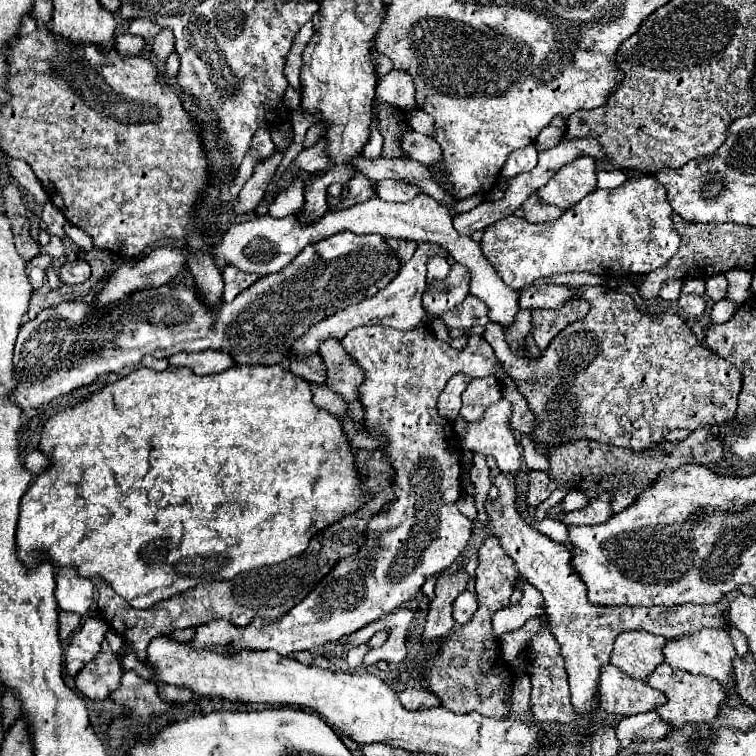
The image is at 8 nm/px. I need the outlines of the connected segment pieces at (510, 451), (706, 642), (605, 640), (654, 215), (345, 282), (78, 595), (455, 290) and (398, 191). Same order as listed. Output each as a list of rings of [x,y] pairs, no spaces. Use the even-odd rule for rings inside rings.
[[[501,398],[497,404],[489,406],[481,422],[469,424],[467,434],[461,436],[461,446],[485,456],[493,456],[501,472],[519,474],[521,452],[515,444],[513,432],[509,428],[511,404]]]
[[[701,628],[695,634],[689,636],[677,636],[677,638],[667,638],[667,644],[663,648],[663,662],[671,664],[679,670],[691,672],[691,674],[705,674],[715,678],[717,682],[723,684],[725,694],[733,698],[733,676],[731,676],[731,662],[735,658],[735,648],[729,636],[729,628]]]
[[[497,474],[495,486],[499,488],[499,498],[493,504],[485,504],[489,514],[489,528],[501,540],[503,550],[513,558],[519,574],[539,588],[545,600],[547,618],[561,646],[561,656],[565,660],[565,670],[569,674],[571,686],[571,704],[577,712],[593,712],[595,710],[595,694],[597,694],[597,678],[601,666],[609,662],[615,638],[625,630],[649,630],[657,634],[655,622],[655,606],[599,606],[591,604],[585,594],[585,584],[579,580],[575,568],[571,568],[571,552],[563,544],[555,544],[545,534],[533,530],[517,512],[515,504],[515,481],[510,474]]]
[[[637,176],[613,190],[593,190],[555,222],[529,224],[511,214],[485,228],[481,248],[501,280],[515,290],[557,272],[583,270],[603,278],[649,274],[667,264],[679,248],[681,240],[673,228],[671,214],[667,190],[655,176]],[[511,222],[517,222],[517,226]]]
[[[339,232],[331,238],[325,238],[321,242],[315,242],[315,244],[309,244],[307,248],[303,248],[299,252],[299,256],[287,266],[283,268],[283,272],[277,272],[275,276],[263,276],[259,278],[251,288],[247,288],[247,292],[241,292],[233,302],[225,302],[221,306],[219,312],[209,312],[207,308],[203,308],[203,304],[199,304],[197,296],[195,296],[195,290],[193,288],[169,288],[169,286],[161,286],[161,288],[151,288],[151,290],[143,290],[143,292],[135,292],[131,294],[127,300],[119,300],[119,304],[109,304],[107,308],[95,308],[93,302],[63,302],[59,304],[57,308],[47,308],[43,312],[37,314],[35,320],[27,322],[21,326],[19,330],[19,336],[17,336],[17,344],[15,344],[15,354],[13,354],[13,364],[15,364],[15,376],[19,376],[19,384],[15,386],[15,402],[19,404],[19,408],[23,410],[31,410],[31,408],[39,408],[47,402],[51,402],[53,398],[61,396],[61,394],[67,394],[71,392],[73,388],[81,388],[81,386],[87,386],[91,384],[97,376],[101,374],[107,374],[107,372],[121,372],[125,366],[139,366],[143,356],[151,354],[155,358],[167,358],[167,356],[173,356],[173,354],[179,354],[179,352],[199,352],[199,350],[207,350],[207,348],[215,348],[219,352],[229,352],[231,358],[239,364],[239,366],[273,366],[273,364],[279,364],[283,368],[289,366],[289,360],[287,356],[291,354],[291,344],[295,344],[295,340],[299,340],[299,336],[303,336],[303,332],[307,332],[307,328],[311,324],[317,324],[319,320],[335,314],[339,308],[347,308],[351,304],[357,304],[369,296],[373,296],[375,292],[379,292],[381,288],[385,288],[395,276],[399,274],[399,258],[397,254],[387,246],[385,238],[379,236],[379,234],[371,234],[371,236],[357,236],[353,232]]]
[[[59,568],[55,596],[61,610],[85,616],[93,602],[93,582],[81,578],[75,568]]]
[[[455,264],[445,280],[427,286],[427,290],[423,292],[423,308],[431,316],[441,316],[443,312],[449,312],[451,308],[459,306],[463,302],[463,296],[467,294],[469,294],[467,268]]]
[[[381,180],[375,184],[375,196],[385,202],[409,202],[417,194],[421,194],[419,188],[415,188],[415,184],[407,184],[405,180]]]

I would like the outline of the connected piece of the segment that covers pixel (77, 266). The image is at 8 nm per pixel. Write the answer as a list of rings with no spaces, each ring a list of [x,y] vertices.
[[[83,260],[65,262],[65,264],[59,268],[59,278],[61,278],[61,282],[67,284],[67,286],[83,284],[89,276],[91,276],[91,268],[89,268],[89,264],[83,262]]]

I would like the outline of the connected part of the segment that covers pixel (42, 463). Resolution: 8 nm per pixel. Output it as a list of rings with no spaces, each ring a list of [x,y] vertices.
[[[39,450],[25,456],[25,466],[29,468],[29,472],[41,472],[43,468],[47,468],[47,462],[49,460]]]

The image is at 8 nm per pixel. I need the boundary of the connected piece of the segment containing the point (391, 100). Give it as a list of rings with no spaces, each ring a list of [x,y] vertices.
[[[391,70],[385,76],[379,76],[375,88],[375,102],[387,102],[391,106],[411,110],[415,108],[415,86],[407,72]]]

